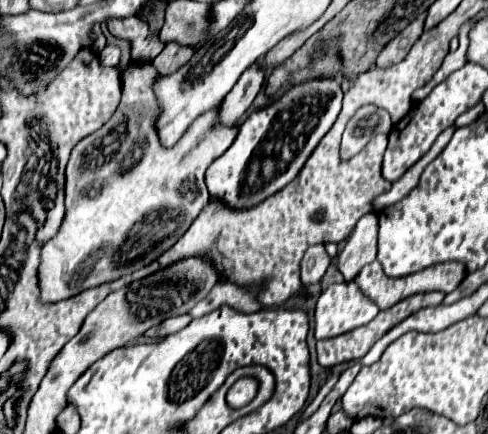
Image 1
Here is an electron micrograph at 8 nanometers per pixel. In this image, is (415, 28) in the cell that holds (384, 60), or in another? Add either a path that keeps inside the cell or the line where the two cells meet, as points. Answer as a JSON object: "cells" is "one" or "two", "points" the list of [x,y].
{"cells":"one","points":[[397,40]]}

